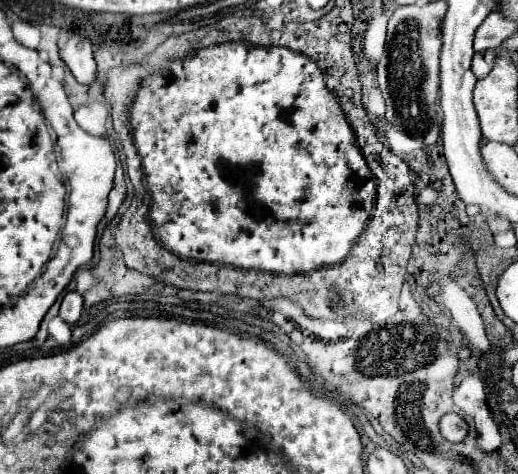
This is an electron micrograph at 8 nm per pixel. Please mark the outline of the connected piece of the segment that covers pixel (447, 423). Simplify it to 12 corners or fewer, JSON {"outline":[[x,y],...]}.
{"outline":[[445,414],[439,422],[441,436],[461,442],[467,422],[459,414]]}

